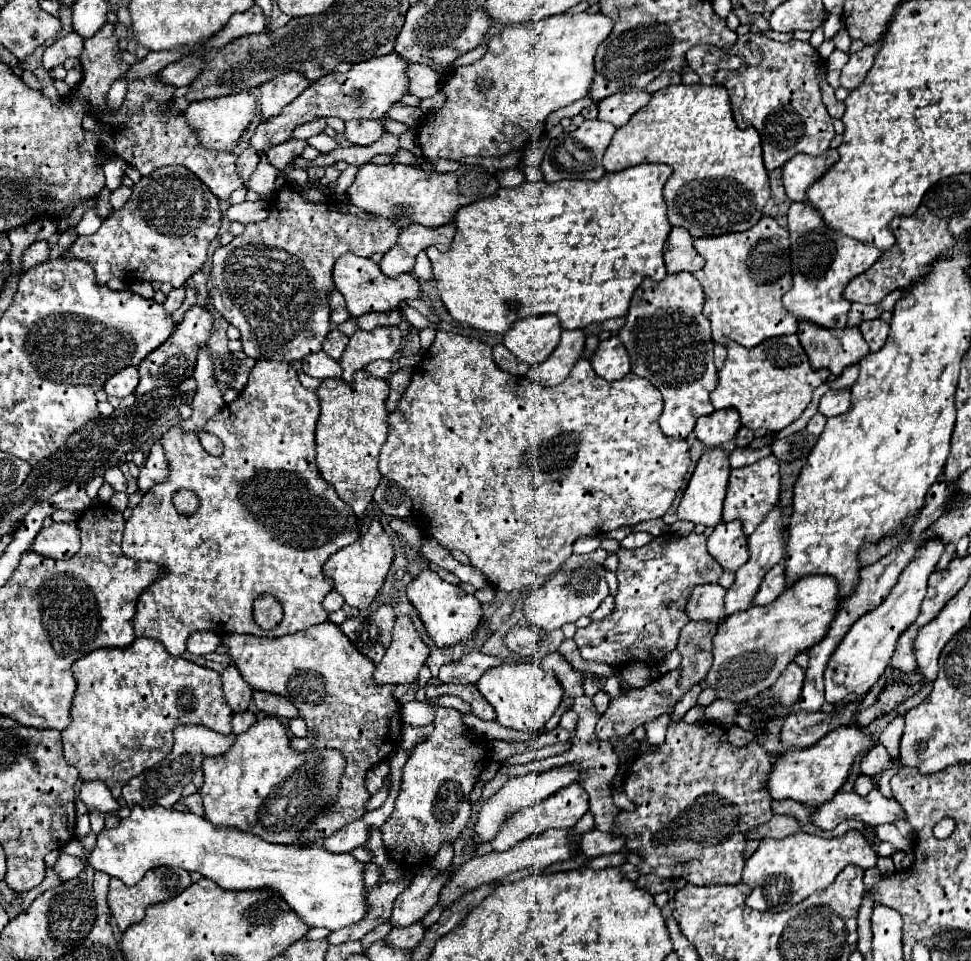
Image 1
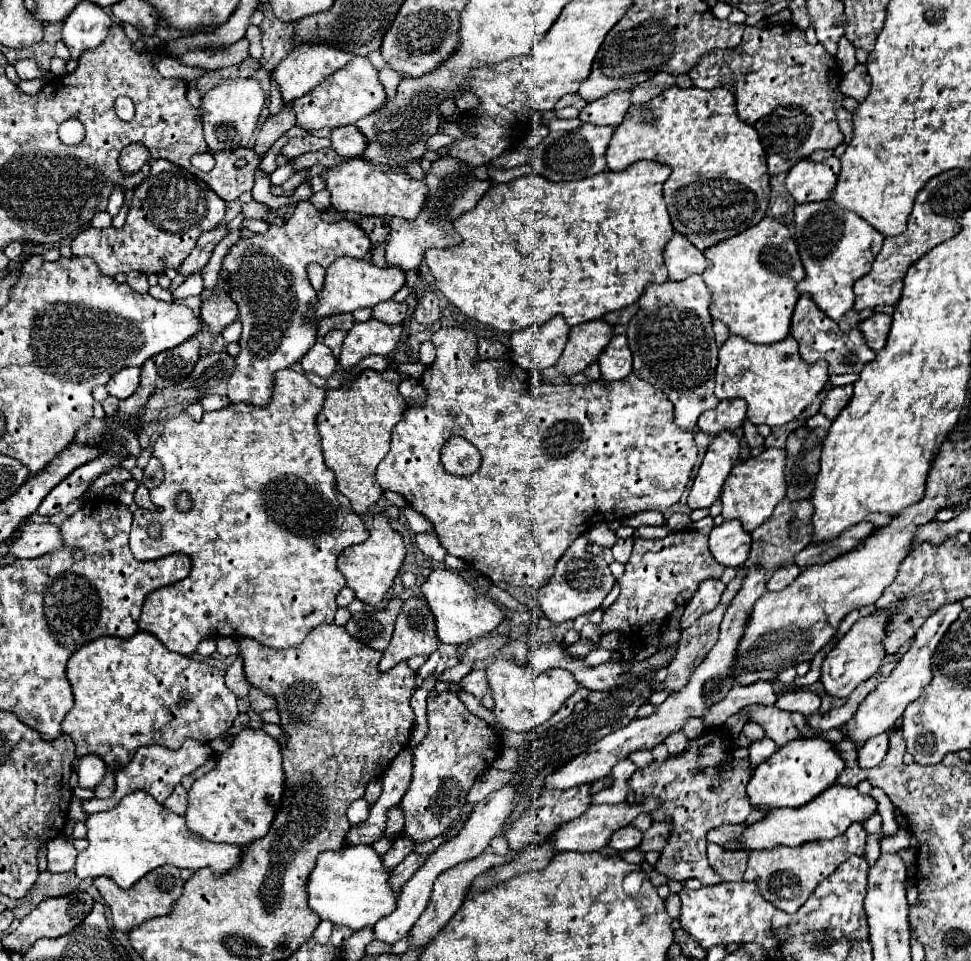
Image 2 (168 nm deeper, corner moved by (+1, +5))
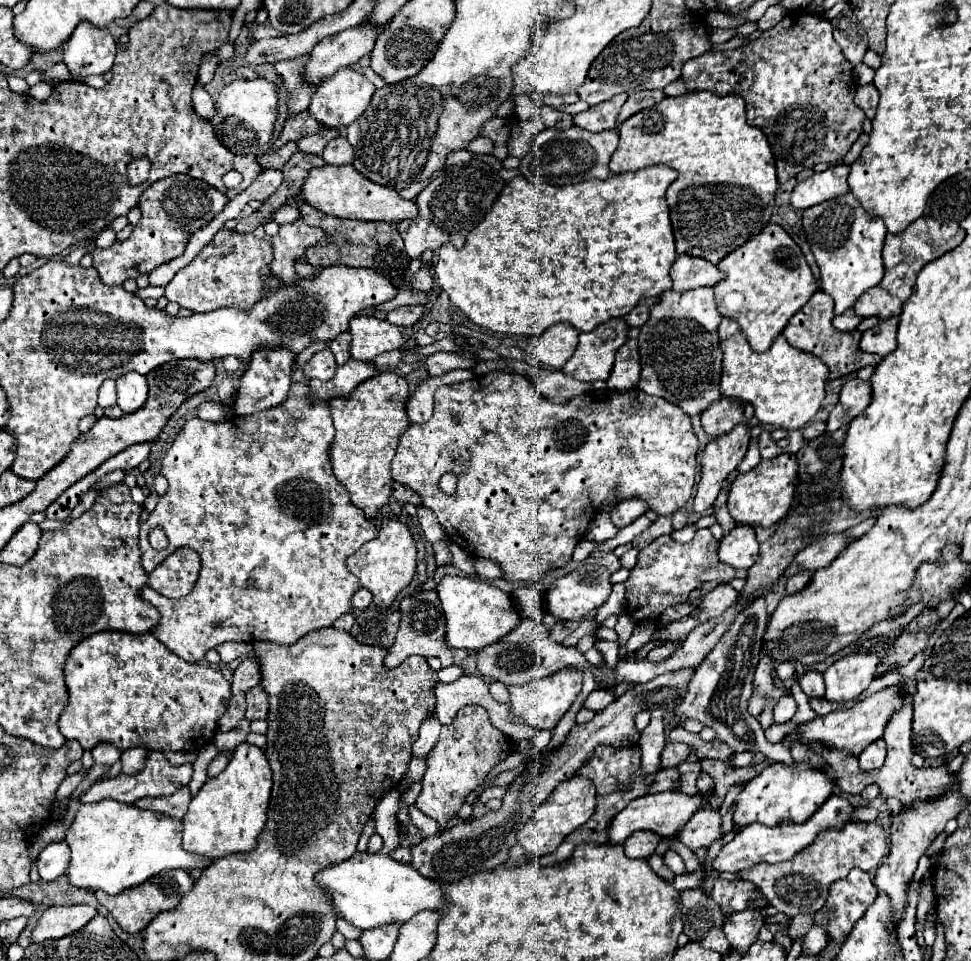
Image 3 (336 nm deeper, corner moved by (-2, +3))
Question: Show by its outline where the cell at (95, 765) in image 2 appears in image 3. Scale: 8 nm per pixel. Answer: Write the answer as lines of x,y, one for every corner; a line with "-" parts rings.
100,743
100,745
96,745
92,749
92,757
94,757
96,763
108,763
108,765
112,765
114,761
120,759
120,755
122,755
122,751
118,747
110,745
110,743

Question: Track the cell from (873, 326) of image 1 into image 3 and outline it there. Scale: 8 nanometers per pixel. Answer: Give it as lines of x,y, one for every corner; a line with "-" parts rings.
898,317
880,321
876,327
862,333
860,349
866,353
876,353
880,357
886,357
896,349
896,329
898,329

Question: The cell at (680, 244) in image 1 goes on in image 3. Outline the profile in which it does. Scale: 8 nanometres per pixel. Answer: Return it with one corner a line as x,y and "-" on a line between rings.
680,255
670,269
674,281
674,291
688,291
696,287
714,287
726,275
712,263
704,259
692,259
690,255

